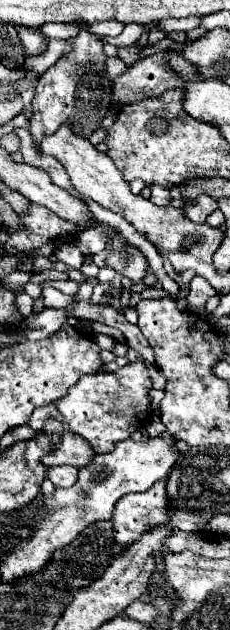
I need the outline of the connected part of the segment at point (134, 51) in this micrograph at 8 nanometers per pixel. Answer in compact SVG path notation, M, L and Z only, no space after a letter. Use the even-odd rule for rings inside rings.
M130 45L130 47L124 47L124 49L118 49L118 59L124 61L126 67L132 67L136 61L142 59L140 47L138 45Z

